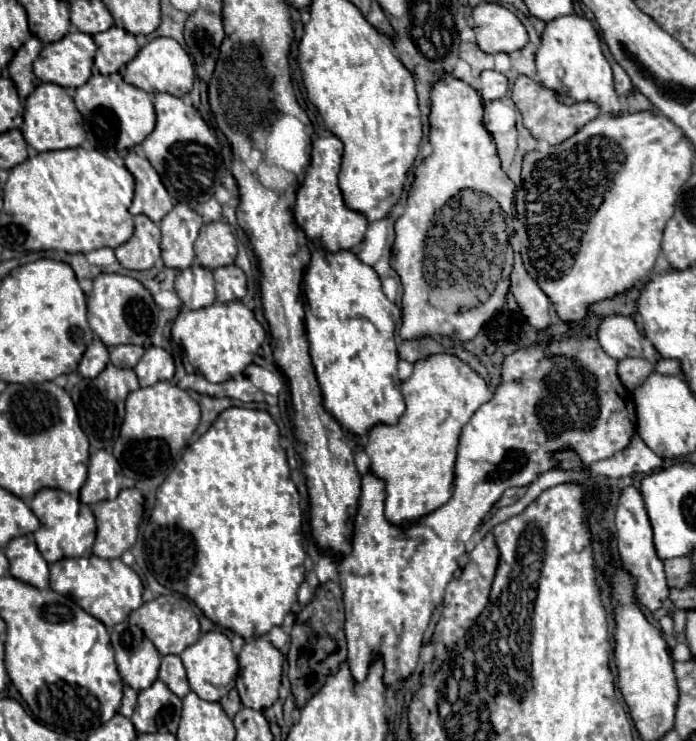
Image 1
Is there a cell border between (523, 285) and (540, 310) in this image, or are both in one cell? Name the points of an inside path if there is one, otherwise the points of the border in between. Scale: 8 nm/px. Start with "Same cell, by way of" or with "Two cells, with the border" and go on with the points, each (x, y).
Same cell, by way of (536, 310)

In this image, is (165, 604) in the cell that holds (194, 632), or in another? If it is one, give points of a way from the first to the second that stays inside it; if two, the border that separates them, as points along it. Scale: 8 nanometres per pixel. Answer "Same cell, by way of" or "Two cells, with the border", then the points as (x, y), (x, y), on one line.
Same cell, by way of (193, 625)

